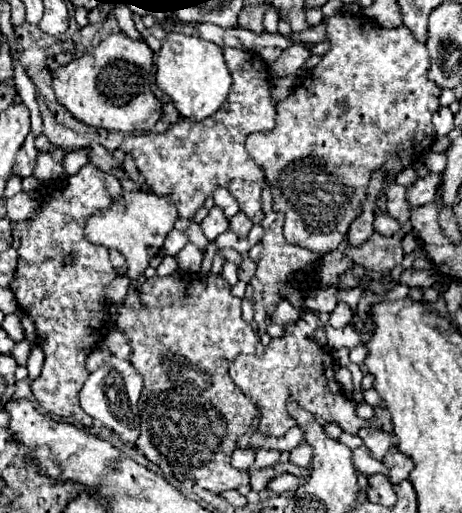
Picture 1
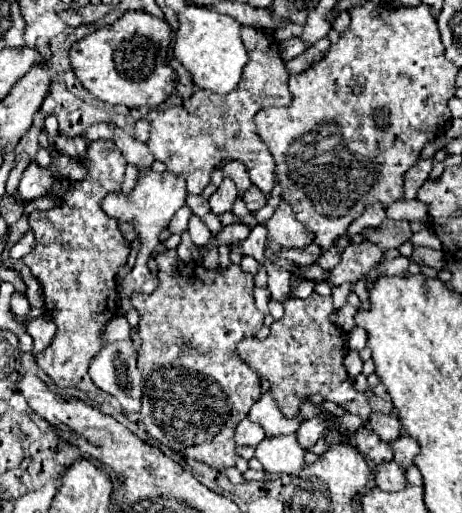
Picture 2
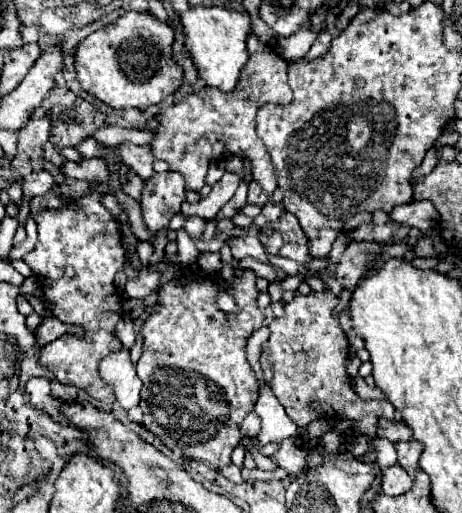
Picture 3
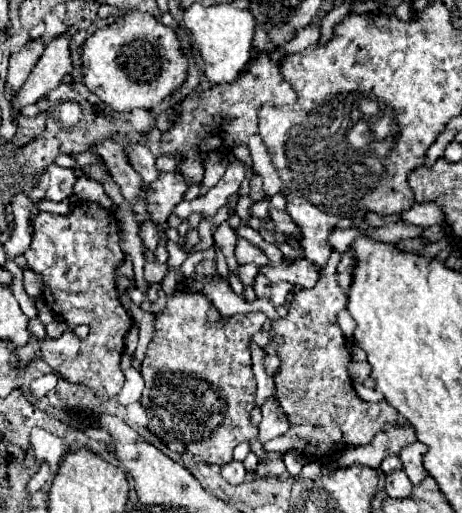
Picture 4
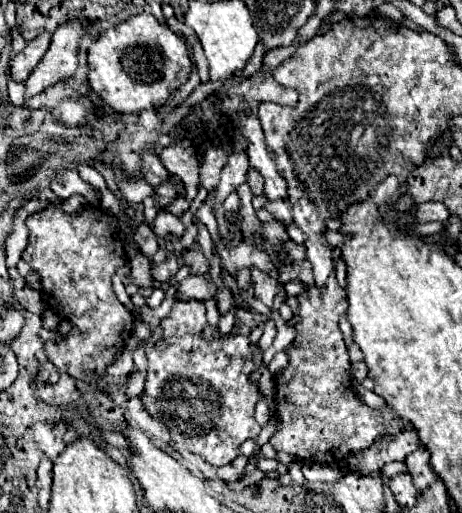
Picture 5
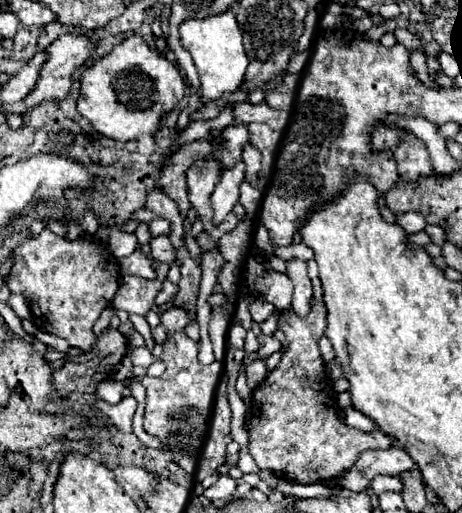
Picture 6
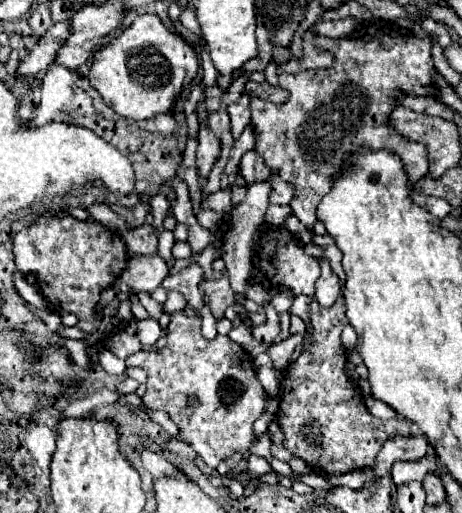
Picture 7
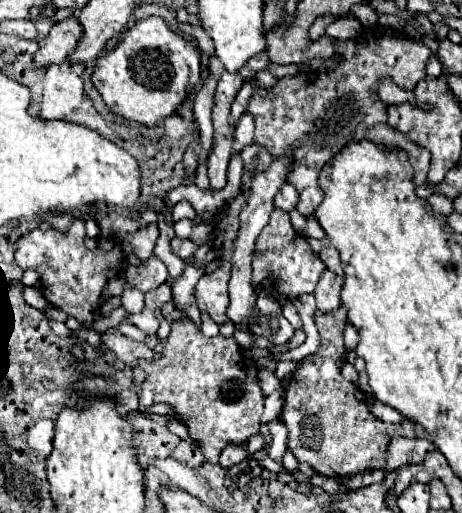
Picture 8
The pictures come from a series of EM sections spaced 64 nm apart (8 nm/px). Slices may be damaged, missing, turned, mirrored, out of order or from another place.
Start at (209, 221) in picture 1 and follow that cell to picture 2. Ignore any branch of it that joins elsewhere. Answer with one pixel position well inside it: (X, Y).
(222, 202)

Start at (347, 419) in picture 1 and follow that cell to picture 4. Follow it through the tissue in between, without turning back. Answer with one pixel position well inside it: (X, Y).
(314, 383)

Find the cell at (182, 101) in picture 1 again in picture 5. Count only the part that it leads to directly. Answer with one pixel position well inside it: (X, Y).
(226, 33)

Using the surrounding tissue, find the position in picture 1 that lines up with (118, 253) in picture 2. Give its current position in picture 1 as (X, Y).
(110, 279)

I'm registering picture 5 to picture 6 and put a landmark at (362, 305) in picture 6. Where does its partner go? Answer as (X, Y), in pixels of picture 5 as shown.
(382, 290)

